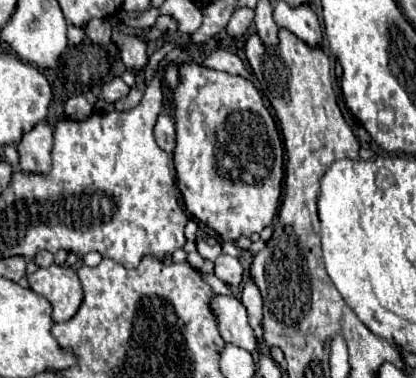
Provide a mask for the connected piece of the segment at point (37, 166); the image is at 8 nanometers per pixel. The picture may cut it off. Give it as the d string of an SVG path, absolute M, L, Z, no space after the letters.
M41 121L23 137L17 145L19 149L19 167L23 173L49 173L51 169L51 147L53 147L53 129L49 123Z

